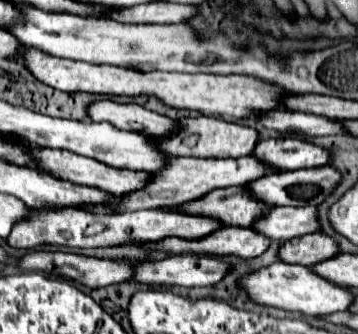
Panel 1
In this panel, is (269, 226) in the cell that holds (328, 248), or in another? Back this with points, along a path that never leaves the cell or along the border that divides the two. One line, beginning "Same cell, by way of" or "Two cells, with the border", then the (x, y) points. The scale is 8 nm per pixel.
Two cells, with the border (282, 243), (286, 242), (287, 240), (292, 240), (293, 238), (298, 238), (299, 236), (305, 236), (305, 234), (314, 234), (315, 232), (320, 232)

